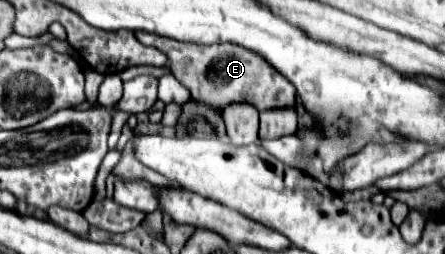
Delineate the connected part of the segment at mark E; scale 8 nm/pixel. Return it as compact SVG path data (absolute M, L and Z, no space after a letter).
M135 31L135 37L167 55L167 65L171 73L183 87L191 91L191 97L195 101L211 103L219 111L227 103L237 101L249 101L259 111L295 105L293 85L289 85L289 81L281 77L281 73L277 73L265 59L257 57L255 53L249 53L249 49L241 49L241 45L189 45L145 31Z

